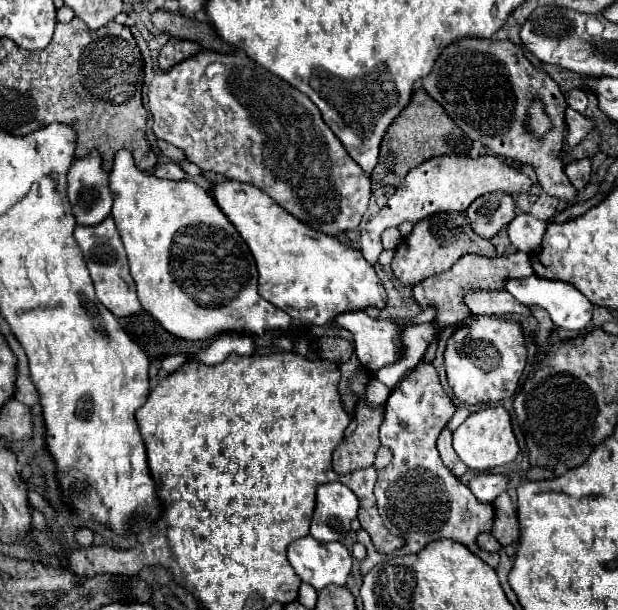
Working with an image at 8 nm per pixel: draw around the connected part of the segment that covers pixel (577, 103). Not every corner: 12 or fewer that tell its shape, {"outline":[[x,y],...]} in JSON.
{"outline":[[570,89],[568,105],[584,113],[588,99],[582,89]]}

